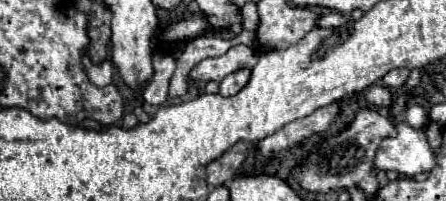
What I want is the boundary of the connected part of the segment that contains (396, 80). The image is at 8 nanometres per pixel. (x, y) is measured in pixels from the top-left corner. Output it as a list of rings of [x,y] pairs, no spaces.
[[[391,69],[381,81],[387,85],[387,87],[401,87],[409,77],[409,71],[407,69]]]

